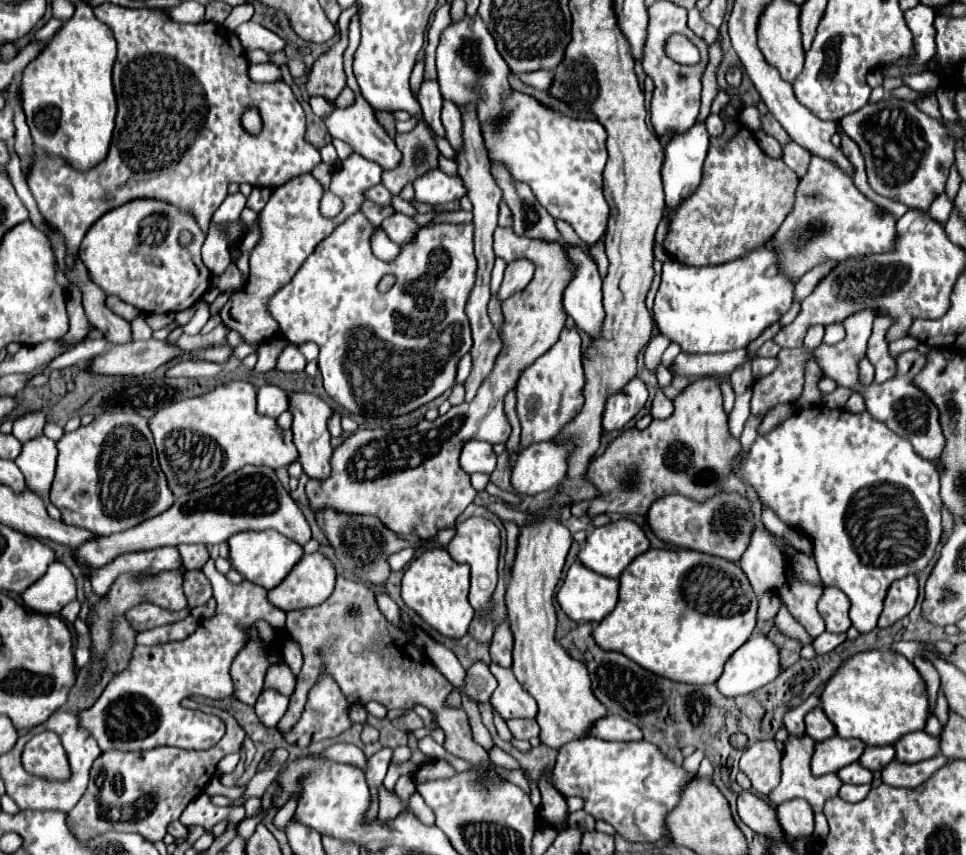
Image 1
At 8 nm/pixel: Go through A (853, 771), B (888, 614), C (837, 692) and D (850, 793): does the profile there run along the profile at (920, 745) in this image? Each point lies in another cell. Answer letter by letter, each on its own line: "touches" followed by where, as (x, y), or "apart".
A: apart
B: apart
C: touches (908, 732)
D: apart

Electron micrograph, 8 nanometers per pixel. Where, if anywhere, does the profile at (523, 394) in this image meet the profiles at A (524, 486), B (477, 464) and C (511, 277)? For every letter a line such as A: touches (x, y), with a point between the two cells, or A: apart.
A: touches (537, 442)
B: apart
C: apart

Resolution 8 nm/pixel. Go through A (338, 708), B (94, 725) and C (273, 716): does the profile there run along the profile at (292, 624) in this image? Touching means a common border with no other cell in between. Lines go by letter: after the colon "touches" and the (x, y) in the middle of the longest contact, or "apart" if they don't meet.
A: touches (312, 687)
B: touches (285, 622)
C: touches (284, 714)

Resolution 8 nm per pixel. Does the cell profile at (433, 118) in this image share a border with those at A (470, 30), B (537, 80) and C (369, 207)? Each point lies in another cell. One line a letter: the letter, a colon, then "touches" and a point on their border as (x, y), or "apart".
A: touches (439, 89)
B: apart
C: apart

